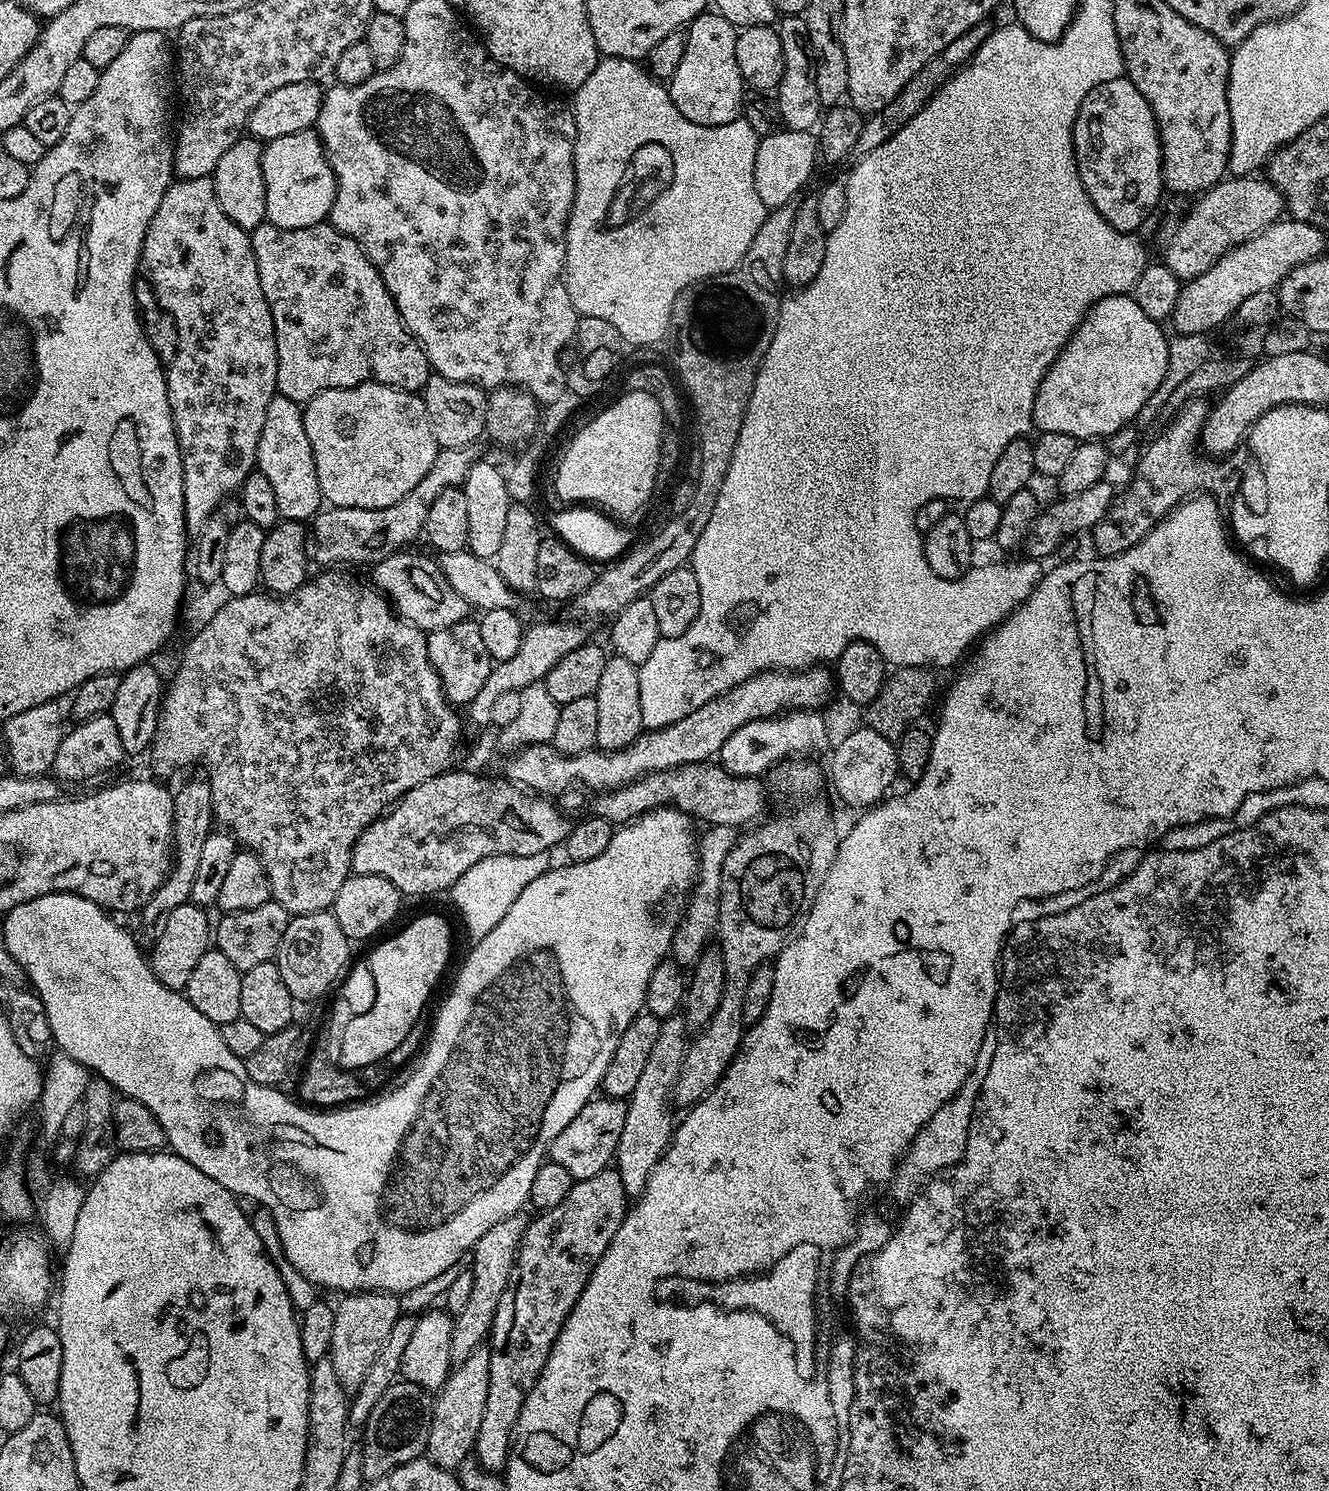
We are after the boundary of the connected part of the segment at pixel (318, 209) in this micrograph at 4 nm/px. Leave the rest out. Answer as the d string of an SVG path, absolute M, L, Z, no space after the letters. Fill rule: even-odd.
M315 131L286 134L286 138L274 138L264 144L262 158L262 178L266 182L266 220L267 223L298 230L306 226L325 223L329 219L332 203L336 197L336 175L324 153L324 143Z

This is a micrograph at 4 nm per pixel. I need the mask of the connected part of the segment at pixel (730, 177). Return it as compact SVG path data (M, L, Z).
M604 56L596 61L594 70L580 88L575 89L576 101L571 101L572 116L576 120L576 141L574 142L574 174L576 175L576 197L568 215L568 238L564 241L564 278L566 294L574 302L574 310L580 316L602 318L622 334L625 345L659 345L659 340L669 335L674 302L680 293L701 282L723 276L750 250L754 234L768 217L769 208L758 198L754 190L754 158L758 154L760 137L744 119L726 122L722 126L702 126L690 122L670 98L667 87L655 76L649 74L637 61L623 60L617 56Z

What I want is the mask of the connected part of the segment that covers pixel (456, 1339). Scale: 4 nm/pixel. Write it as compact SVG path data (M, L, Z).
M517 1214L490 1226L482 1238L478 1238L476 1245L470 1250L472 1256L472 1268L470 1275L472 1285L470 1286L470 1298L462 1310L455 1313L452 1321L452 1337L450 1338L450 1354L453 1365L460 1366L476 1352L476 1347L487 1341L489 1332L492 1331L494 1314L498 1302L508 1285L508 1279L512 1268L516 1264L516 1252L520 1249L520 1240L524 1237L524 1231L528 1228L529 1217Z

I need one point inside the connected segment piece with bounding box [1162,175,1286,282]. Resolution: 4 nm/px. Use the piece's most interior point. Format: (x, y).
(1231, 212)

